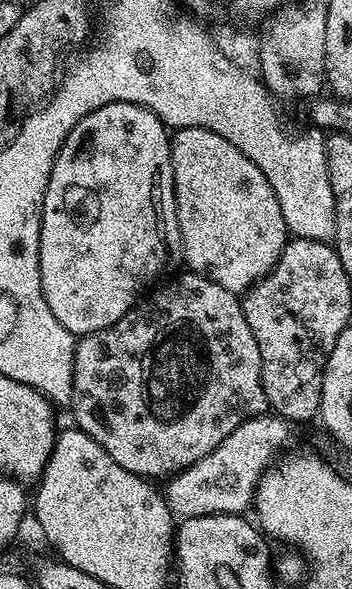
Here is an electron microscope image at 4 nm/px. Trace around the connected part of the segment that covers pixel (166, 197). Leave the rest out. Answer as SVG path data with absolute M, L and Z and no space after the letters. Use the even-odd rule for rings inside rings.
M116 102L83 116L83 120L79 120L79 124L75 124L75 128L71 128L67 140L61 145L59 156L51 168L51 180L47 184L47 192L43 196L41 205L39 264L41 265L41 287L43 296L47 300L47 308L51 308L55 320L59 320L59 324L63 324L63 328L67 328L67 332L71 332L74 336L99 332L103 328L115 324L115 320L119 320L132 306L137 305L139 299L146 293L145 285L148 282L156 283L158 281L156 278L164 270L169 270L176 262L182 261L181 233L173 195L170 141L170 131L159 120L159 116L155 116L155 112L135 104Z

